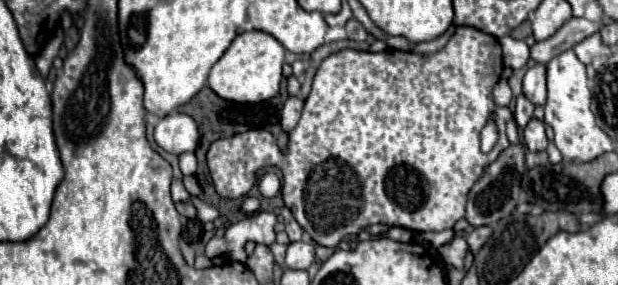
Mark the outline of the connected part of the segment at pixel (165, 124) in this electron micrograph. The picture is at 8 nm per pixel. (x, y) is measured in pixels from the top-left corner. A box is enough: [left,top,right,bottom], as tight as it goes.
[154,112,198,156]

